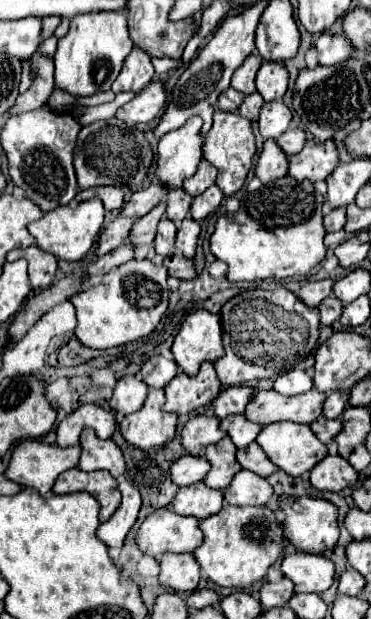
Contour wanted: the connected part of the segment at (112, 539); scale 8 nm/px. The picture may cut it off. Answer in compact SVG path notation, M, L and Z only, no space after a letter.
M121 482L119 484L119 490L123 494L121 506L115 510L115 514L107 522L103 522L97 528L97 538L105 546L115 546L115 548L121 548L123 546L125 536L133 528L133 524L137 520L137 514L139 514L139 508L141 508L139 490L133 484Z

